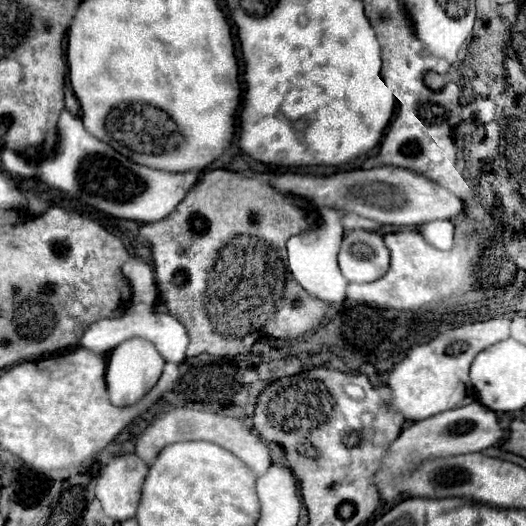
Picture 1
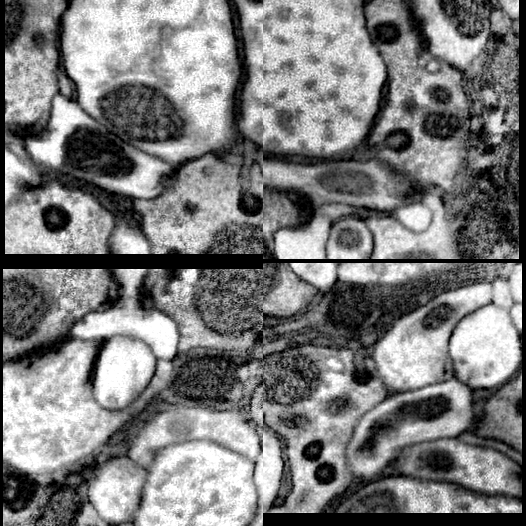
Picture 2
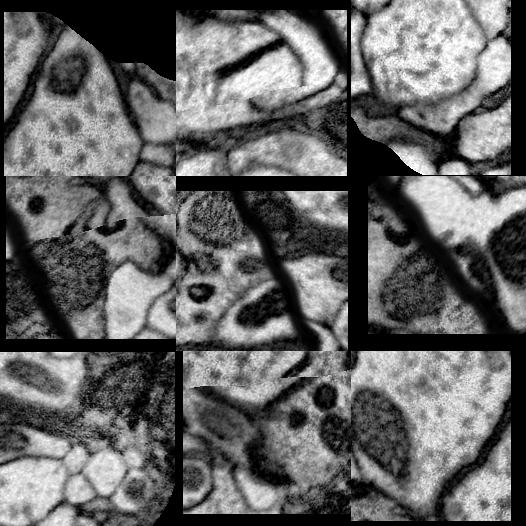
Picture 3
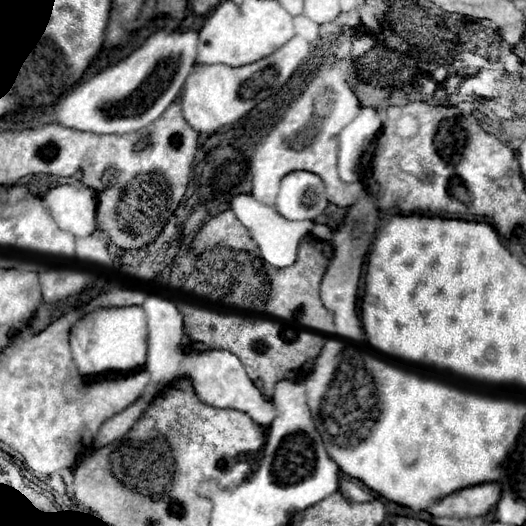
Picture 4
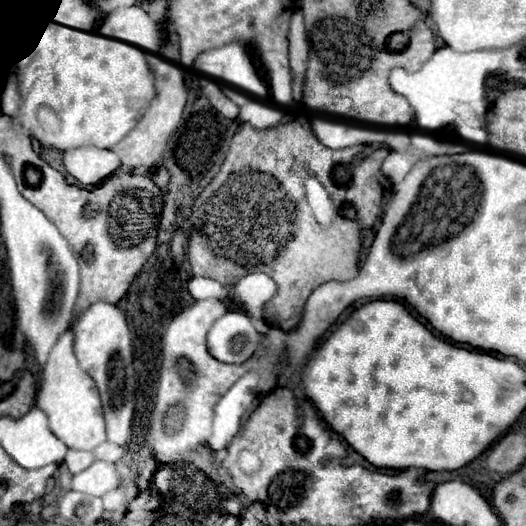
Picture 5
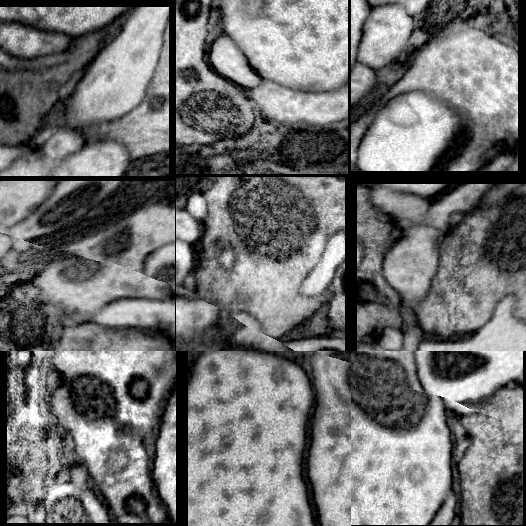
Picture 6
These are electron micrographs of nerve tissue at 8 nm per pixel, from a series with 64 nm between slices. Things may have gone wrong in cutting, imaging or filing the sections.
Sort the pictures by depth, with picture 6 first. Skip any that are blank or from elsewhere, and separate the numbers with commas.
6, 5, 4, 3, 2, 1

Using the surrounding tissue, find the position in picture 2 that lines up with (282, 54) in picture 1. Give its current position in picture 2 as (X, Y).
(264, 45)

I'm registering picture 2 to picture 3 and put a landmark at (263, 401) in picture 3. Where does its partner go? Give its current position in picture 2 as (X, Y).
(358, 144)

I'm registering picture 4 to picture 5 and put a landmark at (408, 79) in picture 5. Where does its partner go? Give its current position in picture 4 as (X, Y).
(210, 496)

